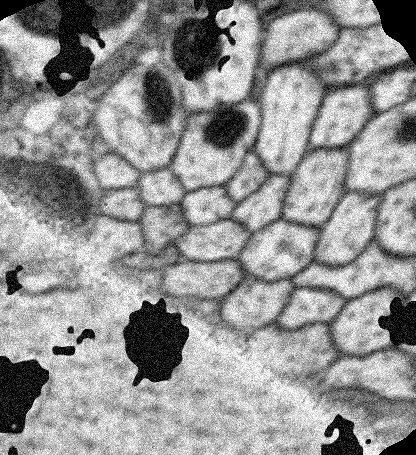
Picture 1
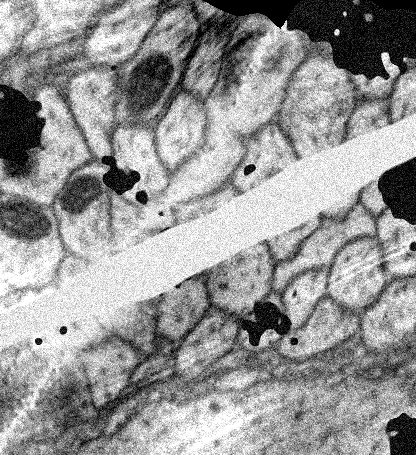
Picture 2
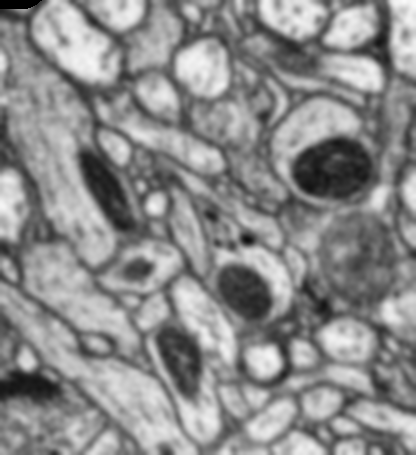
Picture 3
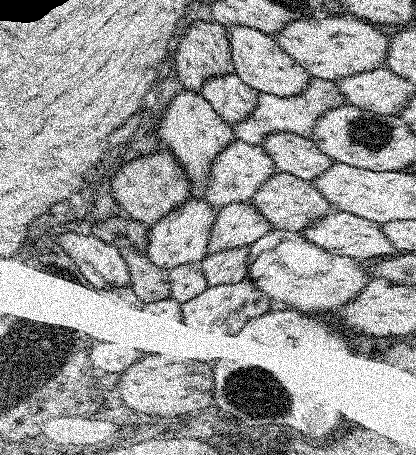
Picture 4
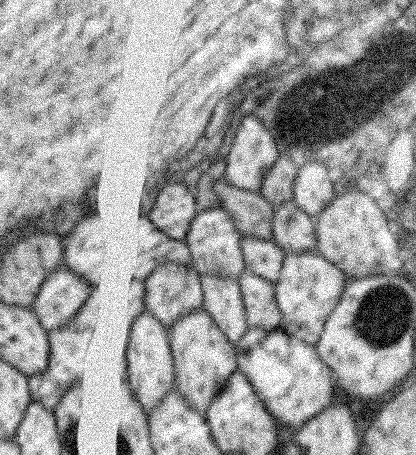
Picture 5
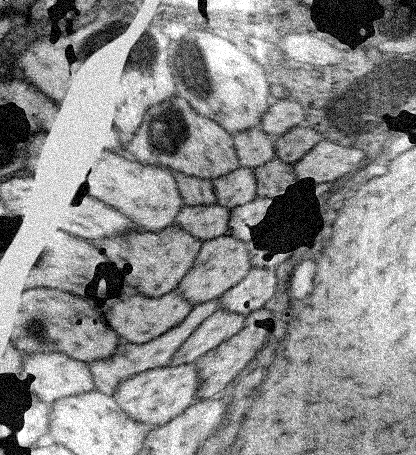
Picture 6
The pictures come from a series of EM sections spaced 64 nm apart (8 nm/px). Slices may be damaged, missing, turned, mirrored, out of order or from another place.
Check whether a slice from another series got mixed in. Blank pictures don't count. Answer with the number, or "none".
3

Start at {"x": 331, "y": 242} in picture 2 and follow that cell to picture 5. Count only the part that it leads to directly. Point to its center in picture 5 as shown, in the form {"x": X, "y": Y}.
{"x": 69, "y": 342}

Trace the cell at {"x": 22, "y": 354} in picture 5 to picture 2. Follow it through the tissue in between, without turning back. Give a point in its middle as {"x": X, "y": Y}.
{"x": 356, "y": 279}

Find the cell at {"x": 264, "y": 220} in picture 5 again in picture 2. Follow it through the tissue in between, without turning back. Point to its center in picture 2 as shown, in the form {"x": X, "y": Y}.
{"x": 132, "y": 320}

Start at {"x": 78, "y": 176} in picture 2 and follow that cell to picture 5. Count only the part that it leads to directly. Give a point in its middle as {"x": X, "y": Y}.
{"x": 307, "y": 291}

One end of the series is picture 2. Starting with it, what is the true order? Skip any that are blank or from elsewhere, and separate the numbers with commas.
2, 6, 1, 4, 5

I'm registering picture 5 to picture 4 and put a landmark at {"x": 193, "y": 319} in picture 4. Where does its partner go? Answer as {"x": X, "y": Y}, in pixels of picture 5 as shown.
{"x": 307, "y": 260}

